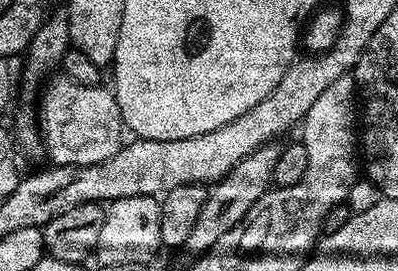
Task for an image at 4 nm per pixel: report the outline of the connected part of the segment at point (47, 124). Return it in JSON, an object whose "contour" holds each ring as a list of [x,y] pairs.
{"contour":[[[62,75],[51,80],[46,82],[47,90],[46,85],[42,90],[43,102],[37,108],[46,156],[56,165],[96,165],[109,160],[125,141],[125,126],[114,92],[99,85],[85,87]]]}

